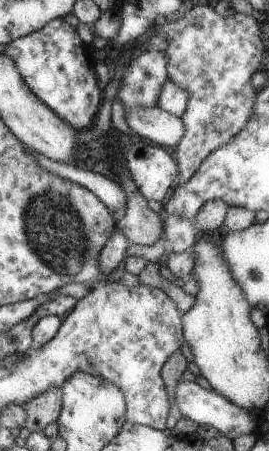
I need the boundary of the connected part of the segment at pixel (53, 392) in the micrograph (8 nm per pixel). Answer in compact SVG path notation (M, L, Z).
M48 387L46 391L26 400L21 406L26 413L24 426L29 432L42 432L48 423L57 420L61 408L61 389Z

